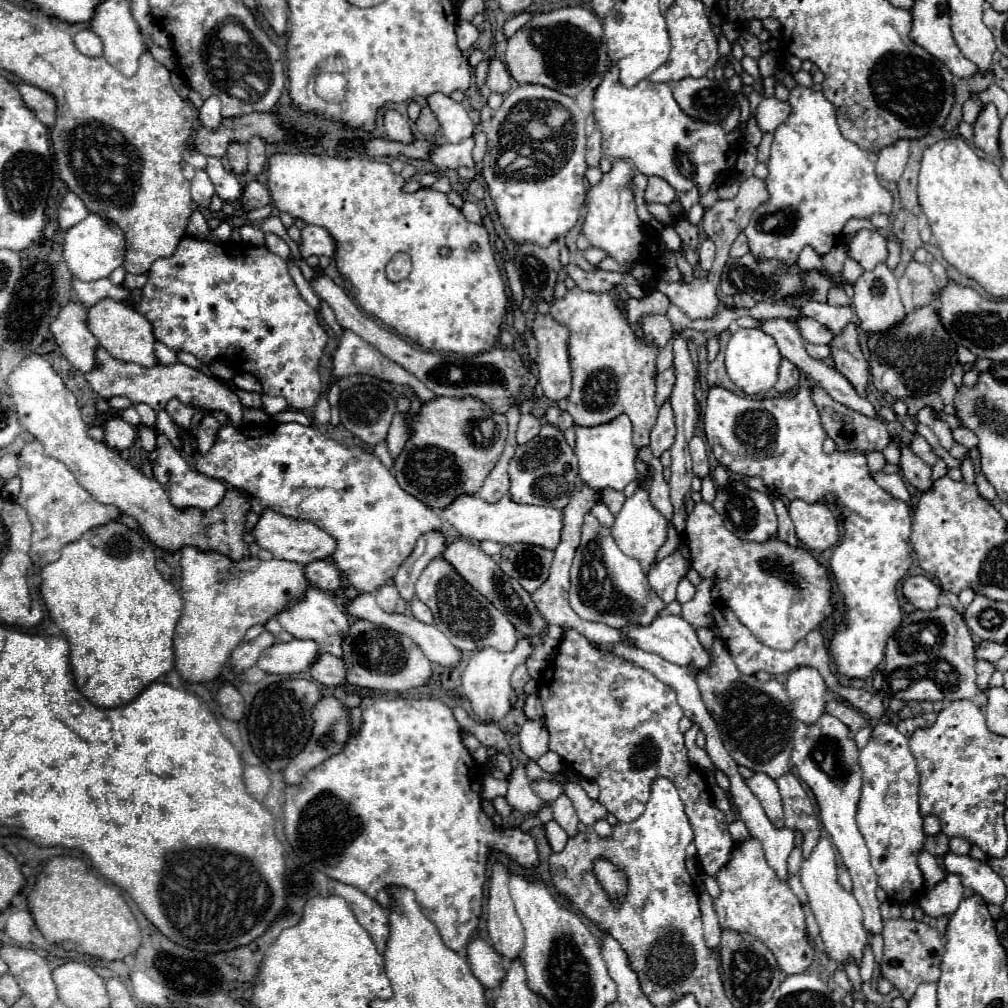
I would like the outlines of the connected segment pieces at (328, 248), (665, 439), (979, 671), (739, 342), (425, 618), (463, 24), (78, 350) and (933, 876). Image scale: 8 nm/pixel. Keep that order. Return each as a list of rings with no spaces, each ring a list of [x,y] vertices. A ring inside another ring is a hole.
[[[304,226],[300,230],[302,240],[298,244],[300,256],[308,258],[308,256],[332,256],[334,254],[334,242],[330,238],[330,234],[320,228],[320,226]]]
[[[666,400],[660,410],[658,410],[658,420],[656,426],[652,428],[650,434],[650,450],[654,456],[660,456],[664,450],[668,450],[674,442],[676,436],[676,426],[674,426],[674,414],[672,414],[672,406]]]
[[[978,660],[976,662],[976,676],[978,676],[976,678],[976,684],[978,684],[980,690],[986,690],[988,688],[988,680],[990,680],[992,672],[994,672],[994,666],[990,662],[984,662],[984,660]]]
[[[738,328],[726,346],[726,372],[730,380],[748,396],[766,392],[776,384],[780,362],[782,362],[782,354],[774,338],[764,334],[760,328]]]
[[[414,598],[410,602],[410,612],[414,614],[414,618],[418,618],[424,624],[432,624],[432,612],[428,610],[428,606],[424,606],[424,602],[420,602],[418,598]]]
[[[458,18],[458,22],[456,22],[456,36],[458,36],[458,48],[462,52],[466,52],[478,40],[480,32],[478,32],[478,28],[472,22]]]
[[[68,302],[50,324],[50,332],[62,350],[62,356],[80,372],[88,372],[94,366],[96,338],[86,326],[86,308],[76,302]]]
[[[924,850],[920,856],[918,856],[918,866],[920,866],[922,874],[924,874],[926,888],[932,888],[932,886],[936,886],[938,882],[942,882],[942,880],[946,878],[946,874],[944,874],[944,868],[938,864],[936,856],[928,854],[926,850]]]

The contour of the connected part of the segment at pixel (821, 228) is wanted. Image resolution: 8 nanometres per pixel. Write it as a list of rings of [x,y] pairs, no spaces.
[[[796,86],[790,90],[788,104],[792,106],[792,114],[788,122],[776,128],[768,160],[769,174],[765,182],[770,198],[756,208],[744,234],[748,236],[750,252],[756,258],[780,258],[786,264],[794,264],[804,246],[812,246],[820,256],[824,256],[838,242],[840,232],[850,218],[888,214],[892,210],[892,194],[878,182],[878,176],[874,172],[876,154],[862,150],[852,142],[852,138],[844,138],[840,134],[834,106],[824,98],[822,92],[812,92],[810,88]]]

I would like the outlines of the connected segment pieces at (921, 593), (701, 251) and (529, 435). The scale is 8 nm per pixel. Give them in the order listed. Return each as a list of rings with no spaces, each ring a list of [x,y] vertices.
[[[908,576],[902,582],[902,594],[916,610],[934,610],[942,590],[926,576]]]
[[[704,238],[702,240],[702,244],[698,248],[698,256],[700,256],[698,264],[700,264],[702,272],[710,272],[712,262],[714,262],[714,242],[710,238]]]
[[[522,414],[520,424],[518,424],[518,432],[516,432],[516,442],[518,444],[530,442],[540,432],[540,426],[542,424],[532,414]]]

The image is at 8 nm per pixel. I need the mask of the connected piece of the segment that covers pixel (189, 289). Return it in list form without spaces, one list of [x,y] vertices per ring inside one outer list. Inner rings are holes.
[[[186,236],[170,258],[160,258],[152,264],[148,282],[142,288],[142,304],[136,304],[136,310],[148,318],[156,340],[164,342],[168,348],[190,352],[204,364],[220,356],[230,358],[238,372],[250,372],[258,378],[264,394],[282,396],[296,410],[312,408],[322,394],[318,362],[326,348],[328,334],[318,314],[300,296],[288,274],[286,260],[264,246],[216,244]]]

